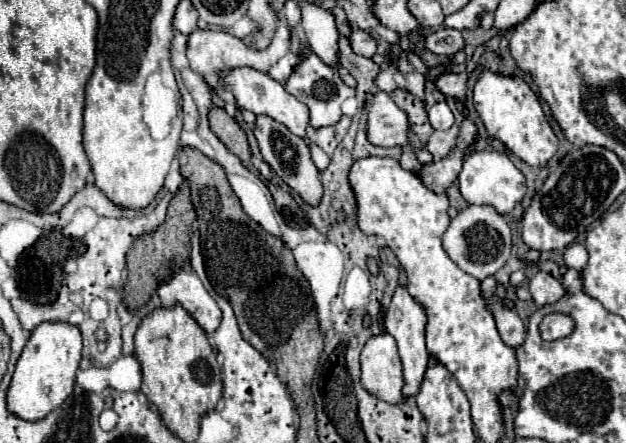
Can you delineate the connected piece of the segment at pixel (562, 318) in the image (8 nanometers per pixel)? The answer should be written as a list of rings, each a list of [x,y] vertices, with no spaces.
[[[549,313],[541,321],[539,331],[545,341],[563,339],[573,333],[573,319],[569,319],[569,315],[565,315],[565,313]]]

